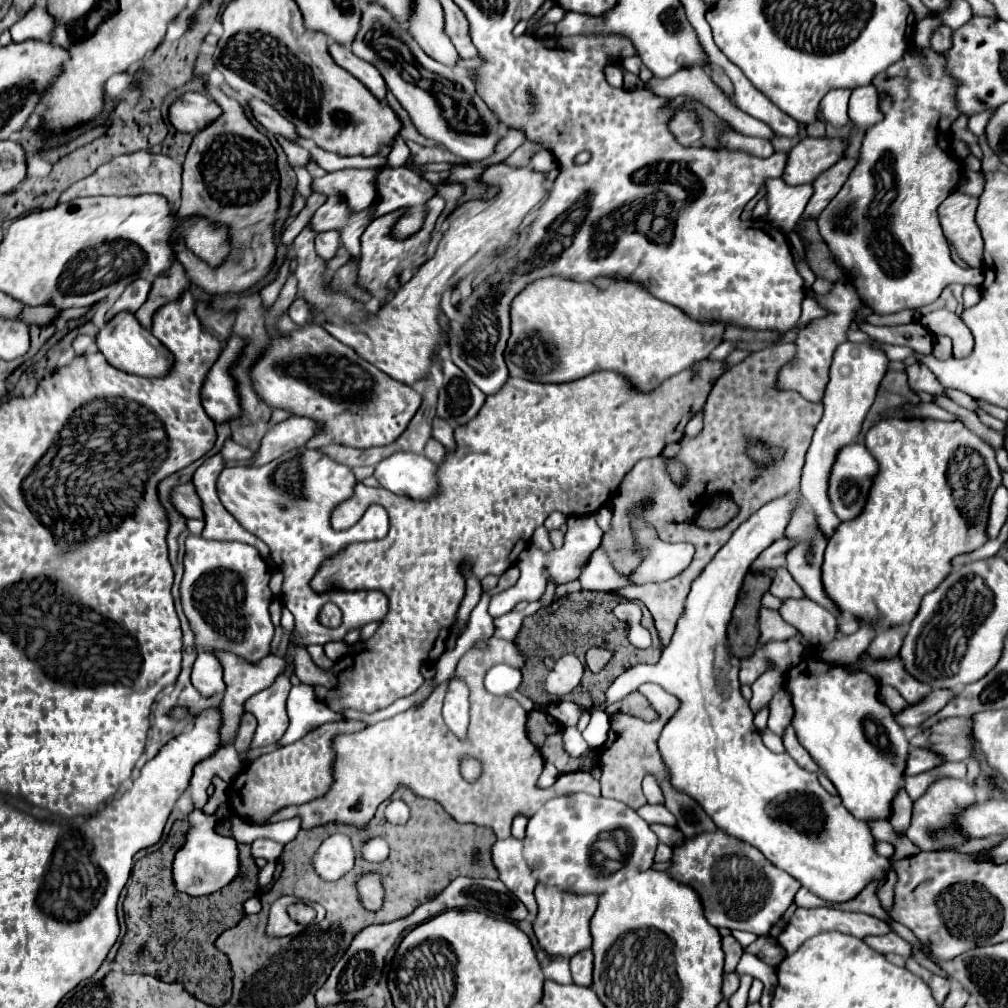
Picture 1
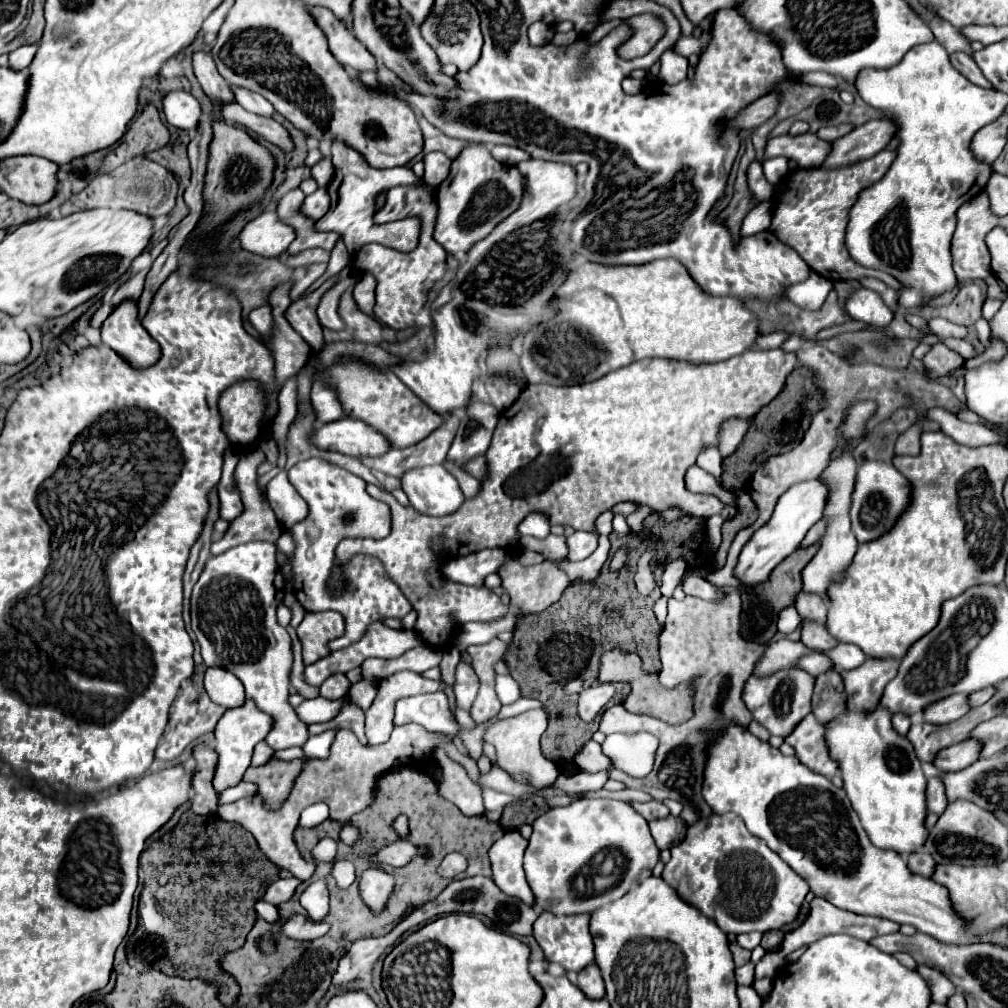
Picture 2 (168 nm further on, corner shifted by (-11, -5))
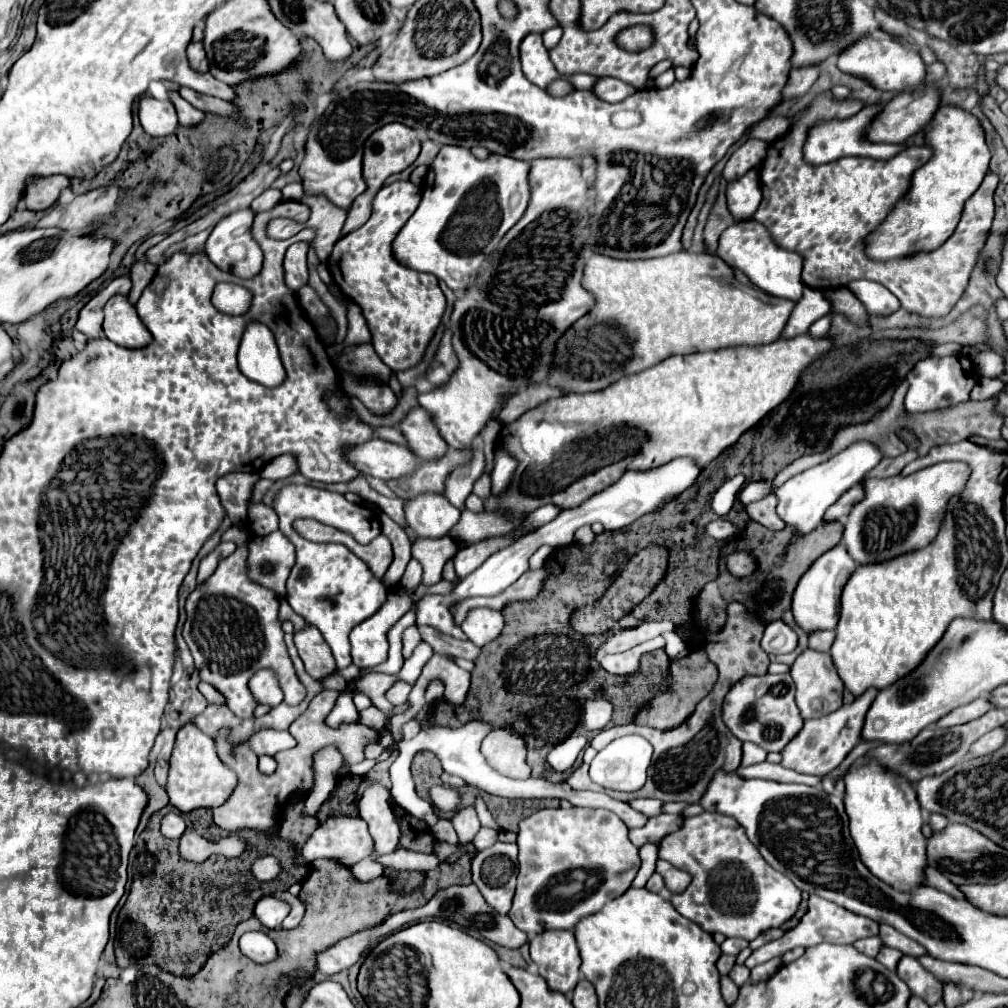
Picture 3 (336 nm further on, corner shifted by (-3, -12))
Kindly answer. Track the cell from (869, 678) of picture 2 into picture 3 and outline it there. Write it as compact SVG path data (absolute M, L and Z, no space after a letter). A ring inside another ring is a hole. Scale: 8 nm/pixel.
M869 687L865 693L857 695L853 699L853 703L841 705L835 713L831 713L827 717L819 717L815 721L805 721L801 731L781 751L781 755L783 755L781 763L787 769L793 769L797 773L809 773L809 775L819 775L819 777L831 773L835 767L841 765L841 761L861 741L861 731L863 731L865 715L867 715L875 695L877 695L877 689Z

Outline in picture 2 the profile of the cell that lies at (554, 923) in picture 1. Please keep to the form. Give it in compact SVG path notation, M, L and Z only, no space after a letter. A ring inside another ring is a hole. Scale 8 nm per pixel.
M543 912L535 922L533 932L537 944L543 948L543 954L549 962L561 964L567 972L581 972L587 964L593 962L593 938L589 934L589 914L577 916L553 916Z

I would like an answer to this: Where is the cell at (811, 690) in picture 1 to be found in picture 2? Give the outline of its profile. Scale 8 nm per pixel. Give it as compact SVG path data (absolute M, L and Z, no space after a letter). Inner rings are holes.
M879 706L871 714L849 714L843 712L835 720L829 722L827 728L827 742L831 748L831 756L839 762L843 782L845 782L845 792L855 808L855 812L861 818L861 824L869 836L871 842L877 844L877 848L883 850L893 850L899 852L901 856L919 852L929 836L929 830L925 828L925 816L927 816L927 804L925 804L925 788L927 788L927 778L921 770L921 762L915 758L915 750L909 744L905 736L899 736L891 728L891 714Z

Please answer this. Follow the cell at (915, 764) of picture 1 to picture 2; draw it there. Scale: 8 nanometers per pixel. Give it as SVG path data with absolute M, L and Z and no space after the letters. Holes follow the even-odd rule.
M971 738L971 740L965 740L961 744L941 750L933 764L939 768L939 772L957 772L973 764L979 758L981 748L983 748L981 742L977 738Z

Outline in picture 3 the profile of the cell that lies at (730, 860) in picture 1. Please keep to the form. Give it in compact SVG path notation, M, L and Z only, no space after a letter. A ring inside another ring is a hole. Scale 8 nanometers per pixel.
M701 813L685 819L683 827L667 835L659 845L659 859L687 871L693 879L683 893L673 893L665 887L663 877L653 873L645 887L661 895L683 917L697 923L707 933L723 933L725 937L753 941L759 933L781 927L795 915L801 903L801 891L791 879L767 865L747 839L743 827L727 815Z

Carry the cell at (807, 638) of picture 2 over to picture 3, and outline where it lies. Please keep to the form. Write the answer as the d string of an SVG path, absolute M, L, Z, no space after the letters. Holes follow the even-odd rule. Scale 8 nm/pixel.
M805 649L793 663L791 667L791 677L797 685L797 707L801 711L803 719L813 719L813 717L823 717L829 715L831 711L837 711L837 707L843 703L843 681L837 675L837 669L831 661L829 653L821 653L815 649Z

